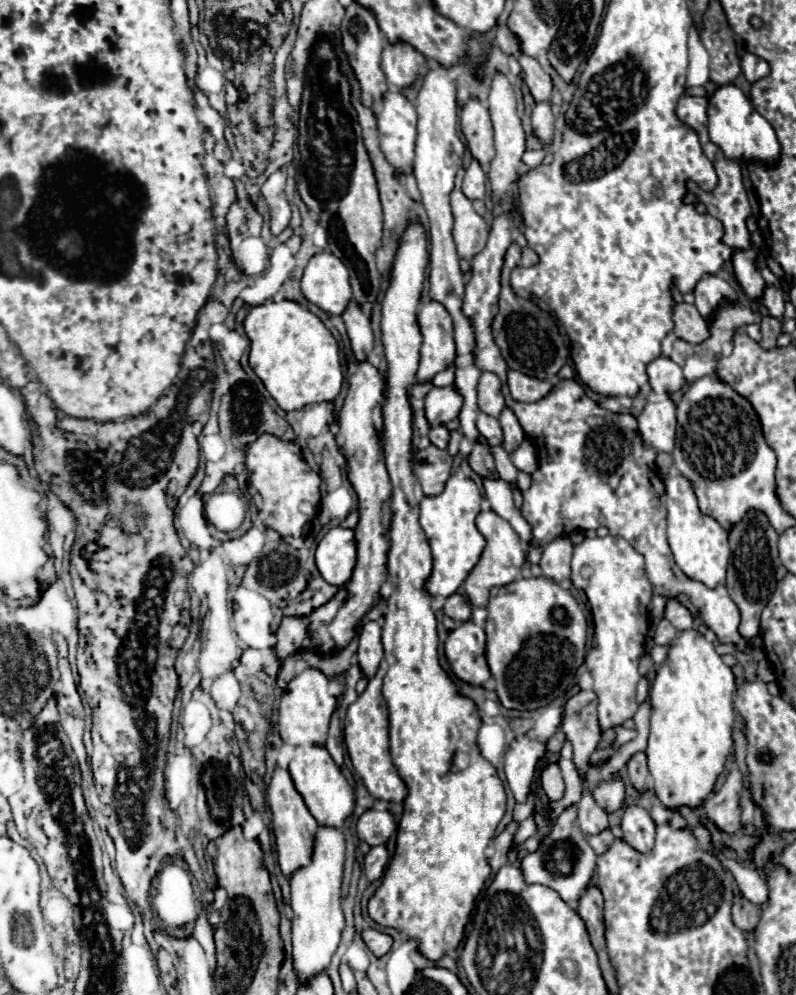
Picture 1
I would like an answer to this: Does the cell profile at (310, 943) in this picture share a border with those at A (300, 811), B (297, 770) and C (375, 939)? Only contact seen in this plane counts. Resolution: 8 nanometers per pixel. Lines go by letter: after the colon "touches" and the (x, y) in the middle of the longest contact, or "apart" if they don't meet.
A: touches (310, 856)
B: touches (331, 826)
C: apart

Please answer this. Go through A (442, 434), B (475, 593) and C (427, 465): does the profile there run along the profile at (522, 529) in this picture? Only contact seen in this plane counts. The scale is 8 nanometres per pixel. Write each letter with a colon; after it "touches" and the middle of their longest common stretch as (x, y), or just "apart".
A: apart
B: touches (509, 524)
C: apart

